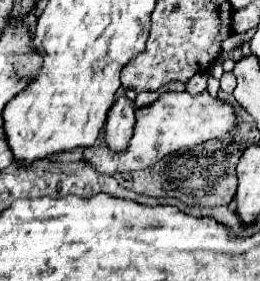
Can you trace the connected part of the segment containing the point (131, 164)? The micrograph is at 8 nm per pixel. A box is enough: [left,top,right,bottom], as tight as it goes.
[83,90,237,174]

